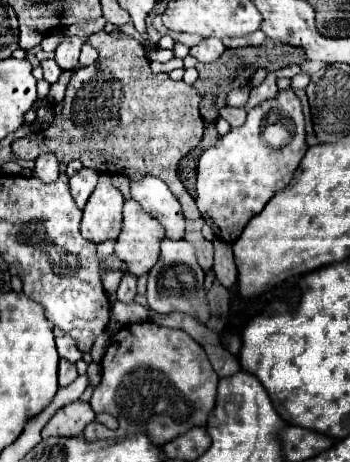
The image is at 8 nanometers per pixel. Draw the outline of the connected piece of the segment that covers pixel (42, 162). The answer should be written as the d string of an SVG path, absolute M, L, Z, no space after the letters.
M43 153L35 159L33 175L43 183L53 183L59 179L59 161L53 153Z

